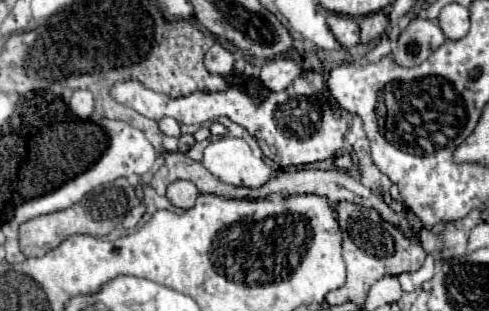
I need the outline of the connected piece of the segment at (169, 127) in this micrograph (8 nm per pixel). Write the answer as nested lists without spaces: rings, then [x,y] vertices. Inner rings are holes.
[[[162,118],[158,120],[158,126],[166,136],[180,136],[180,124],[174,118]]]

